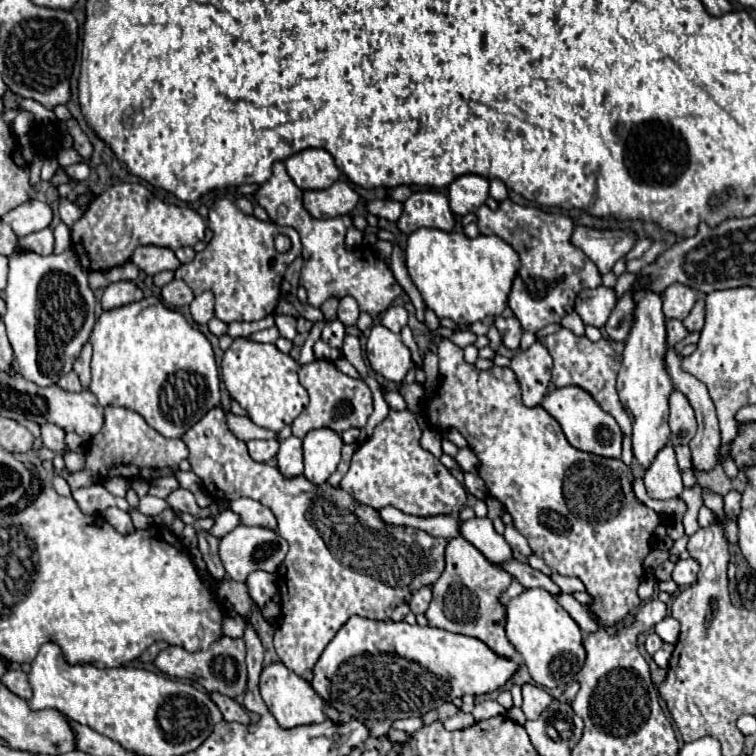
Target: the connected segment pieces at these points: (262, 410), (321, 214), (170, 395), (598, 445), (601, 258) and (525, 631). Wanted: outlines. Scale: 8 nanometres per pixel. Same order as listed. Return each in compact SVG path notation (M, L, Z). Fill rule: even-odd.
M235 338L221 362L221 378L231 398L245 408L249 420L261 428L279 432L291 424L307 406L307 390L299 384L299 364L277 350L275 344L257 344L247 338Z
M337 180L327 190L307 190L303 204L315 218L337 218L351 214L359 202L359 194L343 180Z
M153 296L103 312L95 322L89 342L93 346L93 380L89 390L99 398L99 404L119 406L141 414L145 422L165 438L181 438L211 408L219 406L219 372L211 342L197 328L189 326L179 312L169 310Z
M577 386L557 388L543 398L541 406L561 424L569 444L575 446L577 450L591 452L591 454L605 456L605 458L621 458L621 438L623 438L623 434L621 434L615 418L609 416L607 412L603 412L601 406L585 390L581 390Z
M577 226L571 242L597 264L601 274L607 274L613 264L635 246L635 234L631 230L597 230Z
M531 588L525 590L521 596L509 600L507 638L523 656L531 678L545 688L571 684L585 664L587 654L583 648L583 634L579 624L567 614L557 598L551 598L551 594L547 594L547 590Z

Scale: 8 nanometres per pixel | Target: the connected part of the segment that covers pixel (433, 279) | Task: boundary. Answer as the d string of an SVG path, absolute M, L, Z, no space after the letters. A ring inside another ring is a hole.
M419 228L407 238L405 246L407 270L423 296L427 308L431 308L439 318L451 318L459 324L473 324L485 316L499 316L507 308L507 294L511 290L511 278L519 270L519 256L507 242L495 236L467 238L459 232L443 232L437 228Z

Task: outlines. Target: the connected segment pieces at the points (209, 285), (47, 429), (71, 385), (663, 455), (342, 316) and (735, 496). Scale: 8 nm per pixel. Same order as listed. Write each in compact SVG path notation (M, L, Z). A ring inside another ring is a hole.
M221 198L213 204L213 208L209 210L209 228L213 230L213 238L207 244L207 248L203 252L197 252L195 260L189 264L183 264L175 270L175 278L183 280L193 294L201 294L201 292L213 292L215 296L215 318L223 320L223 322L235 322L235 320L245 320L245 322L253 322L253 320L261 320L269 314L275 312L275 306L279 302L281 290L279 284L283 280L283 274L287 270L287 266L301 256L301 240L295 228L291 226L277 226L273 222L261 222L255 216L247 216L243 214L231 200ZM277 234L287 234L291 238L291 248L287 252L277 252L273 242Z
M41 424L41 438L43 438L43 444L49 448L49 450L53 450L53 452L63 452L65 450L65 442L63 442L63 436L65 436L65 432L59 428L59 426L55 426L55 424Z
M75 372L65 374L57 384L61 386L61 390L67 390L67 392L81 392L81 390L83 390L79 378L75 378Z
M669 444L655 456L655 462L645 472L643 482L647 488L647 496L653 500L671 500L681 496L683 480L675 452Z
M351 296L341 298L341 302L339 302L339 320L345 326L355 326L357 318L359 318L359 306L357 306L355 298L351 298Z
M731 492L723 498L723 514L729 516L731 520L735 520L741 512L741 494L739 492Z

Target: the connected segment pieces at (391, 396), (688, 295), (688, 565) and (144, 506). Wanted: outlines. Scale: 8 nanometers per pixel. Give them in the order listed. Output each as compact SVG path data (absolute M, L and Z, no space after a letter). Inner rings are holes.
M381 386L381 392L383 392L383 398L385 398L385 402L389 404L391 410L405 410L407 408L405 400L403 400L403 396L399 392L393 392L393 390L383 388L383 386Z
M672 284L663 292L663 314L665 318L683 320L697 302L697 292L683 284Z
M691 558L679 560L675 564L671 578L677 582L679 588L685 588L685 586L691 586L691 582L695 582L695 570L699 570L699 566L695 566L695 562L691 562Z
M143 496L139 500L139 512L141 514L149 514L149 516L157 516L167 508L167 502L155 496Z

